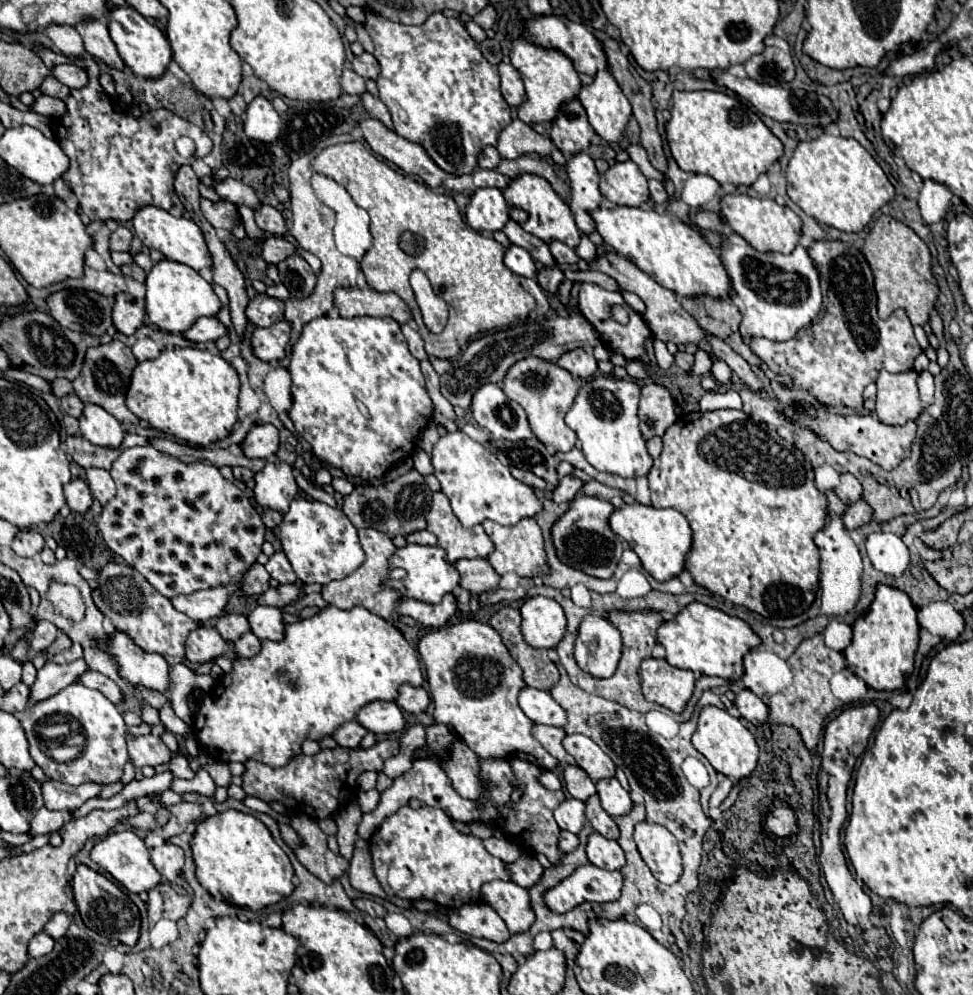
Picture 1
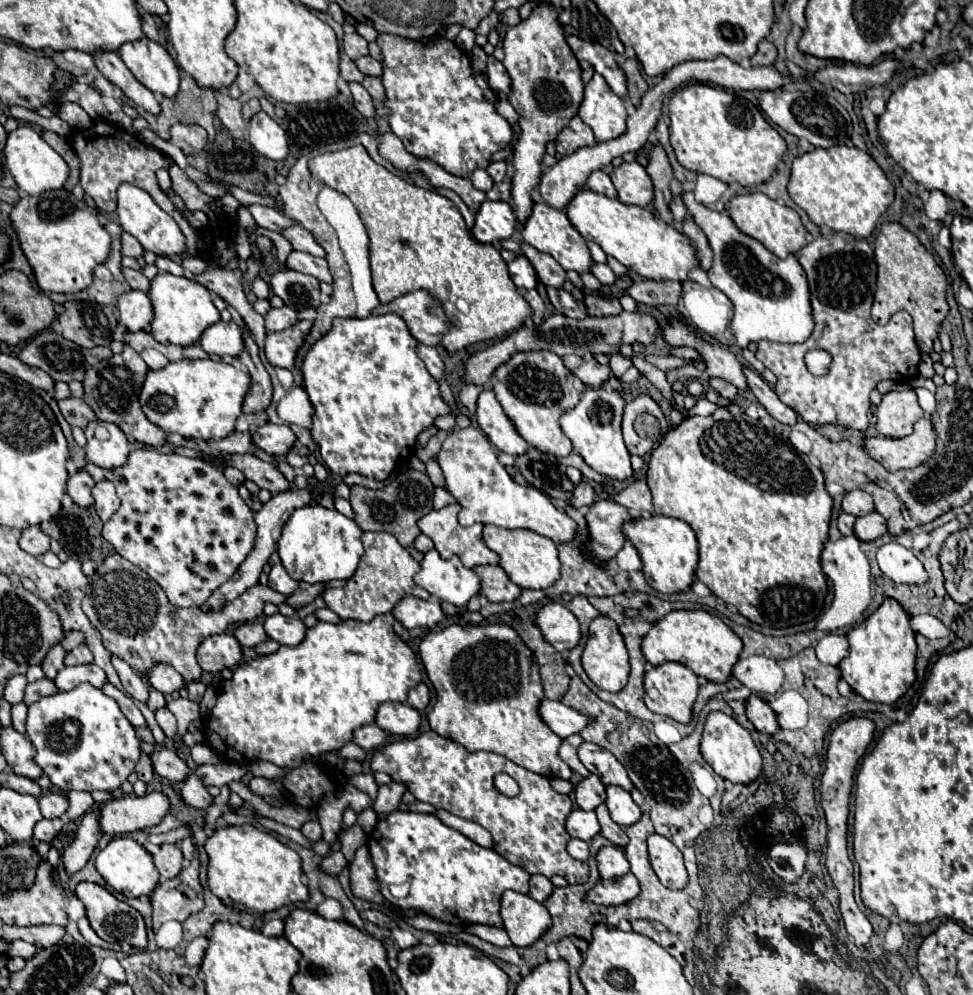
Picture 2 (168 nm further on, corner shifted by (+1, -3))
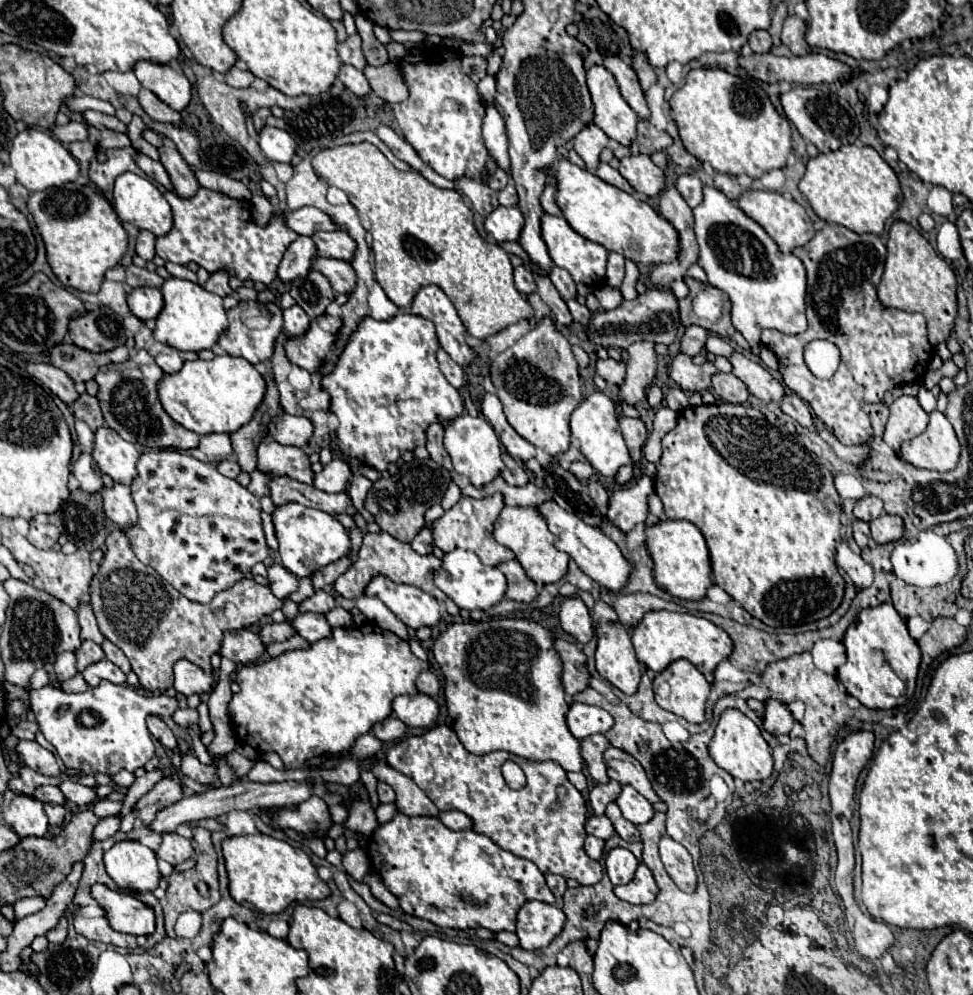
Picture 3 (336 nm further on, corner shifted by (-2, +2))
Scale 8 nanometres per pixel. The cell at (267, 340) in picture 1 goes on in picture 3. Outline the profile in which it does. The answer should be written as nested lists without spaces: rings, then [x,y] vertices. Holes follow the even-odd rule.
[[[323,313],[311,319],[311,325],[303,335],[289,337],[285,341],[287,359],[309,373],[317,371],[321,359],[325,359],[329,347],[335,341],[337,329],[339,329],[339,317],[331,317]]]

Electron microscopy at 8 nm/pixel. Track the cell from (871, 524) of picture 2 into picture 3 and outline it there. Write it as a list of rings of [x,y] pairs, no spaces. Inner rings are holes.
[[[883,513],[881,517],[873,519],[869,527],[871,527],[871,539],[875,543],[889,543],[903,537],[903,519],[899,519],[897,515]]]

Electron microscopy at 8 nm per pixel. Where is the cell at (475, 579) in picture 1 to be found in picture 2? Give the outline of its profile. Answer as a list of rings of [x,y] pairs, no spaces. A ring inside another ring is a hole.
[[[476,566],[474,572],[482,578],[482,594],[490,602],[514,602],[520,596],[520,588],[510,582],[502,566]]]

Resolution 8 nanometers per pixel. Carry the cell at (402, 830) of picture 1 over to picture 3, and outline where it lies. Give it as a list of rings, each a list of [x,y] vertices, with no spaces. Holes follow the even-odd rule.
[[[397,813],[389,823],[377,827],[375,833],[369,837],[367,853],[371,867],[381,875],[385,887],[399,899],[401,909],[439,927],[485,927],[495,933],[515,931],[515,915],[527,899],[555,903],[555,895],[545,885],[545,877],[535,863],[503,851],[487,835],[481,835],[473,829],[451,831],[437,817],[409,817],[405,813]]]

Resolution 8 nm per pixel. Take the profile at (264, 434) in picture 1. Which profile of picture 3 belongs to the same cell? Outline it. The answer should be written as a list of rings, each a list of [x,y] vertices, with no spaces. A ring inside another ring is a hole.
[[[279,413],[267,435],[271,439],[275,439],[277,443],[281,445],[293,445],[293,447],[307,447],[307,441],[311,437],[311,421],[305,419],[305,417],[293,417],[293,415],[287,415],[287,413]]]

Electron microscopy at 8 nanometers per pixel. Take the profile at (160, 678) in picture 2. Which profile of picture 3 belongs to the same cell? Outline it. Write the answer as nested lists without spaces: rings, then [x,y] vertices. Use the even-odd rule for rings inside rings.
[[[177,661],[173,665],[173,687],[175,691],[183,693],[183,695],[193,695],[193,693],[207,693],[211,691],[211,683],[213,683],[213,675],[203,673],[199,667],[195,667],[191,661]]]

